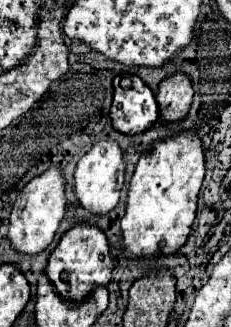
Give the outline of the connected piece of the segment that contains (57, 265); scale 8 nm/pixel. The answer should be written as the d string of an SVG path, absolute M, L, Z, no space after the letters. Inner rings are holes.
M78 222L68 232L64 232L58 246L52 250L46 274L60 296L64 296L66 300L82 300L92 292L92 288L100 284L106 286L110 282L112 268L114 264L110 258L110 246L106 234L88 222Z

